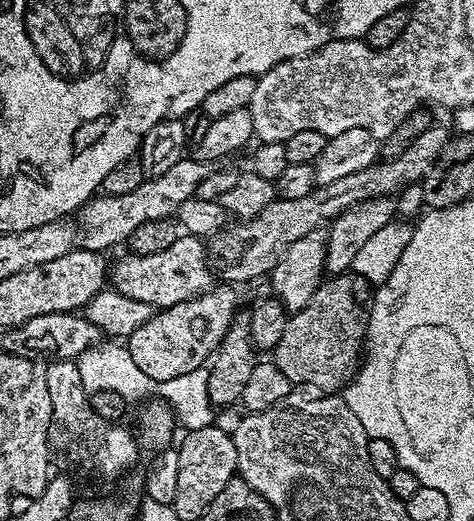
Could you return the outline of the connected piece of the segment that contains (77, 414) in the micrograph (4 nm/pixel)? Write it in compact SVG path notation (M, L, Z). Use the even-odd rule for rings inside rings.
M57 360L46 365L51 421L47 443L52 449L64 452L75 464L111 480L119 476L135 460L135 440L127 428L102 420L91 409L89 393L81 382L79 366L75 360Z

